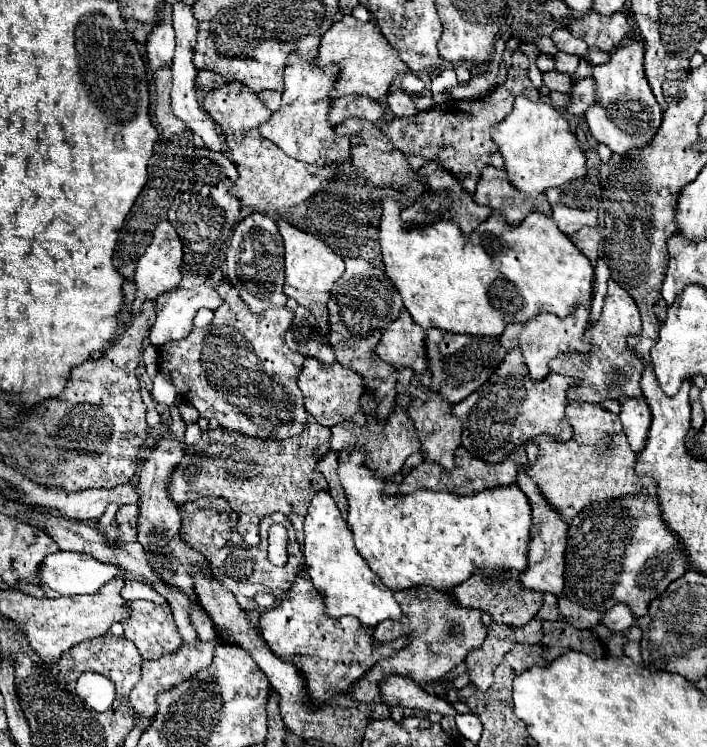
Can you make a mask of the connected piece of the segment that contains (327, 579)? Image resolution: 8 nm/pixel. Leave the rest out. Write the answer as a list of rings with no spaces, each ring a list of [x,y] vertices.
[[[327,491],[313,497],[303,529],[303,563],[309,579],[313,581],[313,587],[325,601],[325,613],[329,617],[351,615],[357,617],[365,629],[377,627],[385,619],[401,619],[401,609],[393,597],[393,591],[389,591],[373,575],[365,559],[359,555],[353,543],[353,533],[343,521],[333,497]]]

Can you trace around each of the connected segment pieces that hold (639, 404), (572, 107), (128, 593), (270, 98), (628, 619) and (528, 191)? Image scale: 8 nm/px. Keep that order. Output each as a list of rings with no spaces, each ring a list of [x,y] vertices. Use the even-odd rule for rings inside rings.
[[[625,399],[625,403],[621,403],[619,419],[631,449],[639,453],[645,447],[649,433],[649,423],[651,423],[649,405],[643,399]]]
[[[583,79],[573,83],[571,91],[569,91],[569,103],[567,103],[567,111],[575,117],[581,117],[585,113],[585,109],[589,105],[593,105],[593,95],[595,95],[595,87],[593,87],[593,79]]]
[[[127,581],[123,591],[121,591],[121,597],[125,601],[131,601],[131,599],[147,599],[147,601],[153,601],[153,603],[165,603],[165,599],[147,583],[141,583],[141,581]]]
[[[259,91],[257,93],[257,97],[271,109],[271,111],[277,111],[277,107],[281,105],[281,97],[279,97],[281,93],[277,93],[277,91]]]
[[[617,605],[617,607],[611,607],[611,609],[603,615],[601,625],[605,625],[605,627],[621,633],[621,631],[629,629],[629,627],[633,625],[633,621],[635,621],[635,619],[633,619],[633,615],[629,615],[629,607]]]
[[[517,97],[513,111],[491,129],[491,139],[505,161],[509,183],[527,197],[537,197],[549,187],[561,187],[587,173],[585,155],[579,149],[567,119],[543,101],[533,103],[527,97]]]

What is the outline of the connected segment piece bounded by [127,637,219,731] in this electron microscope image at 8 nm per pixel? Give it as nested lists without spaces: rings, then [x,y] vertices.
[[[219,637],[215,641],[199,641],[197,647],[193,647],[193,651],[189,651],[189,647],[183,645],[181,651],[173,653],[173,655],[163,655],[161,659],[157,661],[143,661],[143,669],[141,669],[141,679],[139,683],[131,689],[129,693],[129,709],[133,711],[133,717],[135,717],[135,727],[139,727],[141,731],[147,731],[151,721],[155,719],[157,715],[157,695],[169,687],[175,687],[187,679],[193,679],[199,671],[203,671],[205,667],[211,665],[211,659],[213,659],[213,651],[219,643]]]

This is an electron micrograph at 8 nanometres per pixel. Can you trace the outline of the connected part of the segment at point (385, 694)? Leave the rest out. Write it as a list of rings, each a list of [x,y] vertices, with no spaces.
[[[389,677],[381,683],[381,697],[389,705],[401,705],[405,709],[421,709],[429,713],[439,715],[457,715],[455,709],[439,697],[429,695],[425,689],[421,689],[417,683],[405,677]]]

